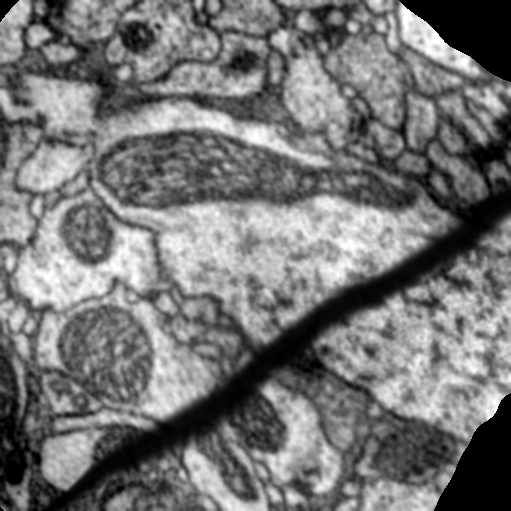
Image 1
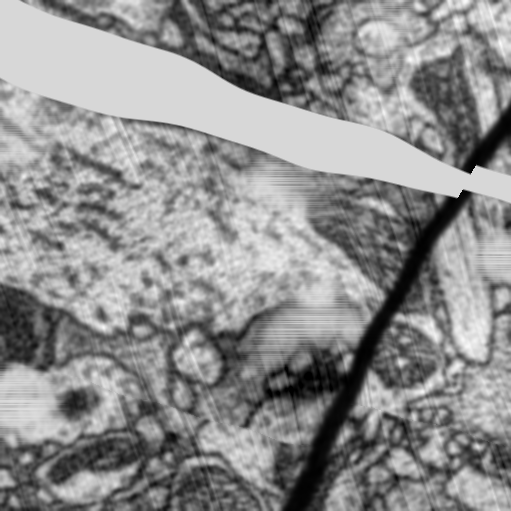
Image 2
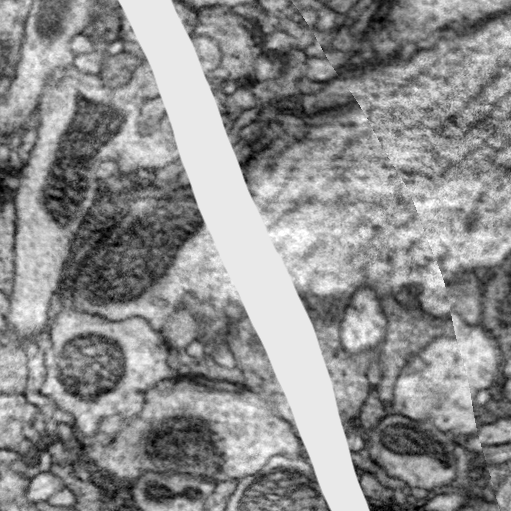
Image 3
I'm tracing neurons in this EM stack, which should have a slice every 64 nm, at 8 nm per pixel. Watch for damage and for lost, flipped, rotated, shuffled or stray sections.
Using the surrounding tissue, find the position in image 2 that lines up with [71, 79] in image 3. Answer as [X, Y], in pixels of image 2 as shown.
[468, 35]

